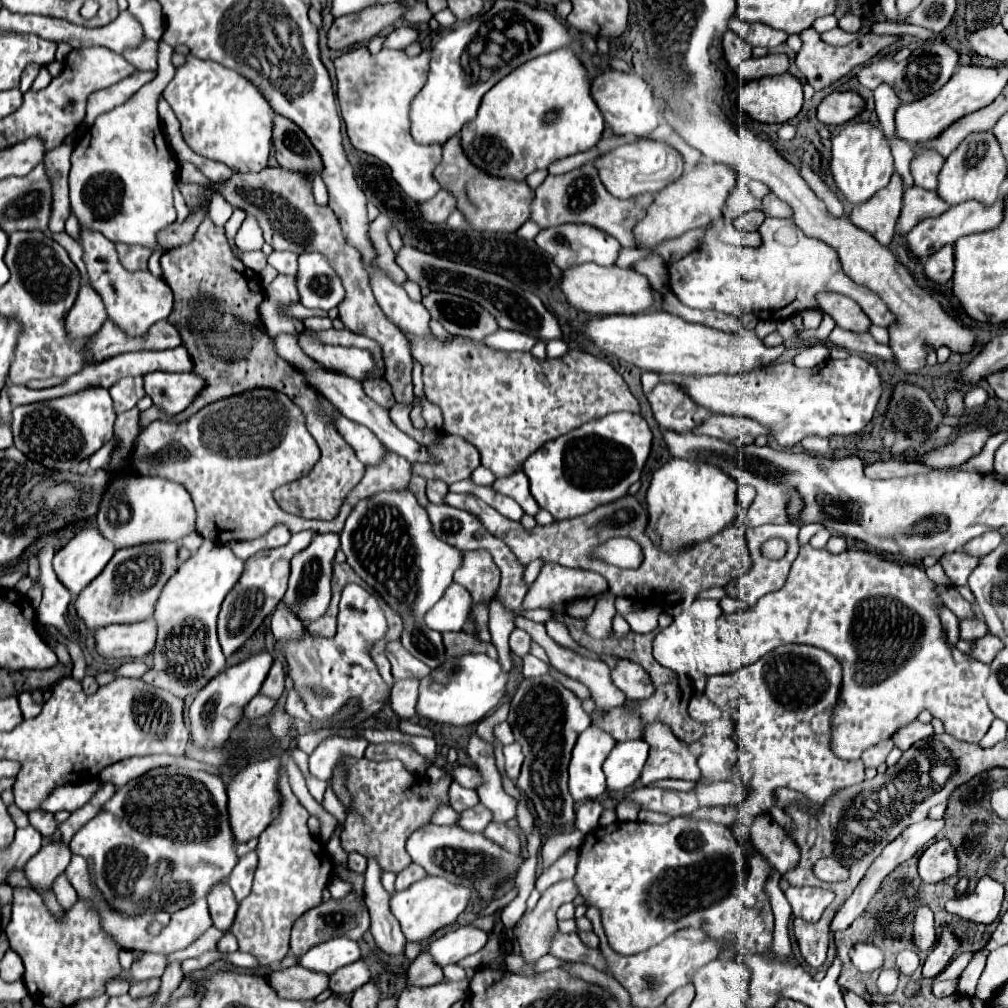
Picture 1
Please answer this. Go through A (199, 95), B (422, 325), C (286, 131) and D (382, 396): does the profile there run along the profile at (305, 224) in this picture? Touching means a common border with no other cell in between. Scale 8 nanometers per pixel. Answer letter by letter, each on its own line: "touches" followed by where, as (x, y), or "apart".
A: touches (249, 171)
B: touches (382, 309)
C: touches (296, 170)
D: touches (390, 387)

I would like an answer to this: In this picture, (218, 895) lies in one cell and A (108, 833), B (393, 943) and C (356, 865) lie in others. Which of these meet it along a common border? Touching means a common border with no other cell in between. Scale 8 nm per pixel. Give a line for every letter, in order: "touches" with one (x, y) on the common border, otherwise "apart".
A: touches (215, 885)
B: apart
C: apart

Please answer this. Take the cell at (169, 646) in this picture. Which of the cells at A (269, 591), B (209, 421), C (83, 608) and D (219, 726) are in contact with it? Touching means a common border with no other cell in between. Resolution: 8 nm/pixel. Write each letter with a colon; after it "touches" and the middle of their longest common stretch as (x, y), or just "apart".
A: touches (220, 609)
B: touches (216, 541)
C: touches (162, 588)
D: touches (207, 682)

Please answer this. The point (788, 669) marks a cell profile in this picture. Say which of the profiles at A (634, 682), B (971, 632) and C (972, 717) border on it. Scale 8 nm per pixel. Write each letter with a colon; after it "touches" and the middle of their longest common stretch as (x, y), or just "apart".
A: apart
B: apart
C: touches (837, 694)

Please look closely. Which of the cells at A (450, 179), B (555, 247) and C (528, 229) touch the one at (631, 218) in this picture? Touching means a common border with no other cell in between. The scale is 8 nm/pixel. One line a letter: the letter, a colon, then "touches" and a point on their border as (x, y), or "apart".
A: touches (530, 204)
B: touches (588, 225)
C: touches (537, 223)

